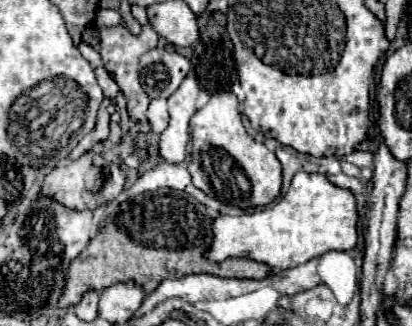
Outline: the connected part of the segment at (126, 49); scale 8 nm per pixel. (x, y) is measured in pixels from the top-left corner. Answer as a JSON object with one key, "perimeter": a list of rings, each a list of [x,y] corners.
{"perimeter":[[[124,25],[110,27],[108,29],[108,41],[106,39],[102,41],[100,55],[104,59],[104,67],[110,73],[110,77],[118,83],[120,91],[126,95],[130,117],[136,119],[136,121],[146,121],[146,109],[148,109],[148,103],[150,103],[150,97],[146,97],[146,93],[144,93],[144,89],[140,87],[140,81],[138,81],[138,61],[148,49],[156,47],[156,43],[158,43],[158,33],[154,33],[150,25],[143,26],[140,35],[132,35]]]}

